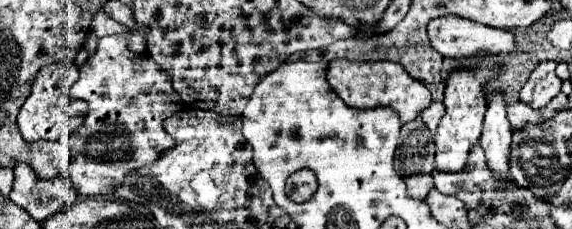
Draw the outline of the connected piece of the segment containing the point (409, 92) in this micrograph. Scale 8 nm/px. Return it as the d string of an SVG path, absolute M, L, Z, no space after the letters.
M335 59L327 67L327 81L331 89L349 105L357 109L373 109L373 107L391 107L401 113L401 121L407 123L415 119L425 107L431 103L429 89L407 75L407 71L399 63L391 61L373 61L373 63L357 63L349 59Z

